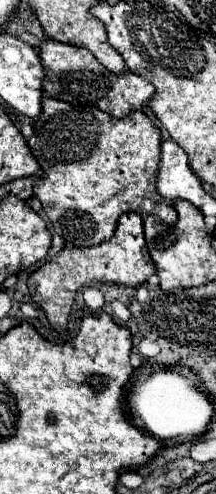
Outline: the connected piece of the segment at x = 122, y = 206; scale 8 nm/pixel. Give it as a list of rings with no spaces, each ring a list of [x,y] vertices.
[[[44,97],[42,115],[34,119],[32,127],[34,135],[26,143],[44,173],[34,183],[34,195],[40,199],[52,229],[64,239],[66,245],[90,247],[110,239],[110,235],[114,235],[118,217],[126,211],[156,215],[166,225],[176,223],[172,203],[162,199],[154,189],[154,173],[158,169],[160,155],[160,129],[142,111],[130,111],[130,115],[118,119],[94,107],[82,109],[66,101]]]

